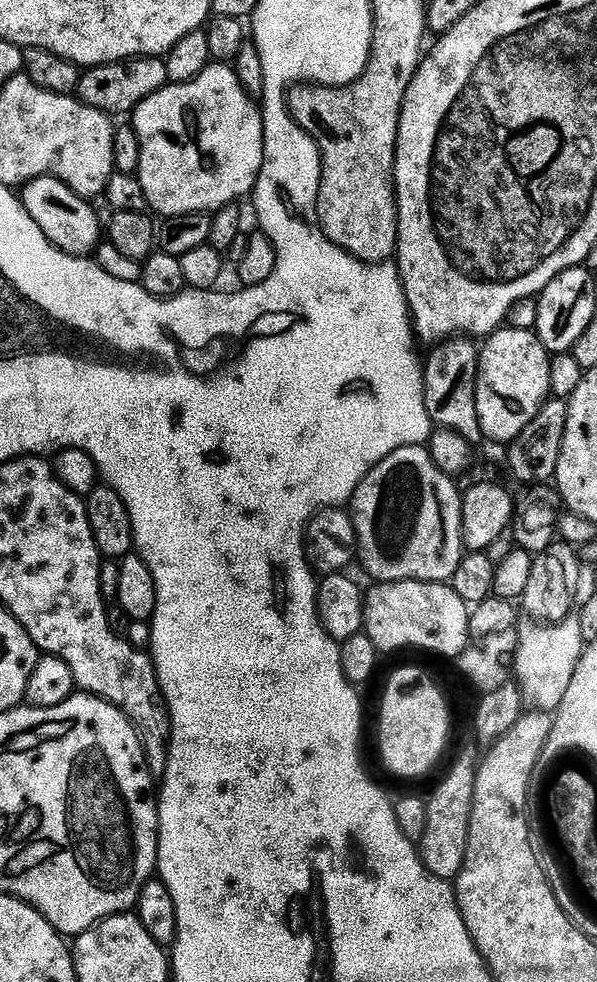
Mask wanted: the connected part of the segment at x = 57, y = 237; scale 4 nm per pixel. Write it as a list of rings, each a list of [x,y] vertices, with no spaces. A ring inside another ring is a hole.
[[[53,176],[34,178],[19,189],[20,203],[24,205],[26,214],[38,222],[38,230],[46,234],[46,238],[58,250],[71,256],[91,257],[102,243],[102,220],[92,209],[89,201],[83,200],[66,182]]]

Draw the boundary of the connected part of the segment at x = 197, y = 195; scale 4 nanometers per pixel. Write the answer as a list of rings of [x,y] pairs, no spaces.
[[[213,62],[208,65],[208,69],[205,72],[198,74],[196,80],[191,80],[185,84],[169,83],[168,87],[158,90],[153,96],[146,98],[146,102],[142,102],[136,107],[134,119],[136,119],[134,120],[134,127],[141,150],[138,175],[142,182],[142,190],[146,194],[146,202],[148,203],[149,209],[157,217],[189,216],[195,212],[215,214],[222,208],[240,202],[236,200],[242,199],[243,196],[251,197],[253,195],[256,183],[260,177],[260,171],[262,170],[262,162],[264,161],[264,118],[257,101],[249,96],[248,91],[238,82],[238,74],[236,73],[235,67]]]

